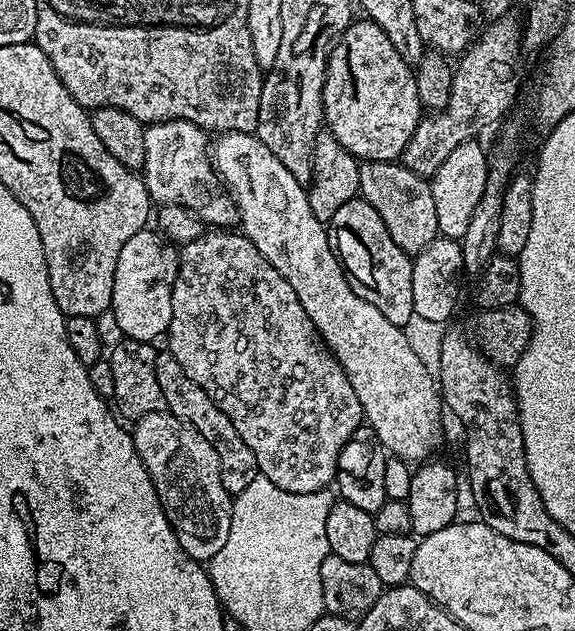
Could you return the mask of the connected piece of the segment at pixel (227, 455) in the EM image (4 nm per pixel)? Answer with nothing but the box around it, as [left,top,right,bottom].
[155,351,259,495]

